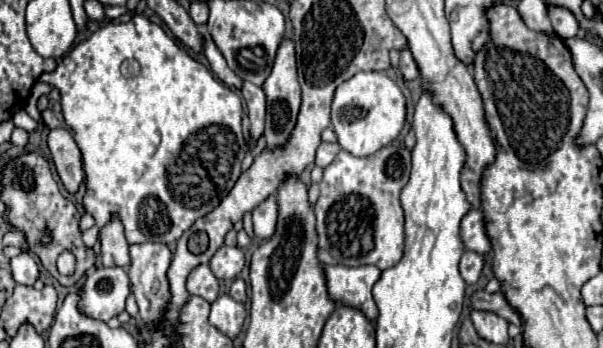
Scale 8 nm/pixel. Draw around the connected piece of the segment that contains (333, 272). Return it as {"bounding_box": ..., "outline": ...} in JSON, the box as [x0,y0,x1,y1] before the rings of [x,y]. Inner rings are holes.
{"bounding_box":[325,265,381,321],"outline":[[[325,265],[329,295],[349,307],[359,307],[369,321],[375,321],[379,311],[373,301],[373,285],[379,281],[381,271],[375,265],[345,267]]]}

